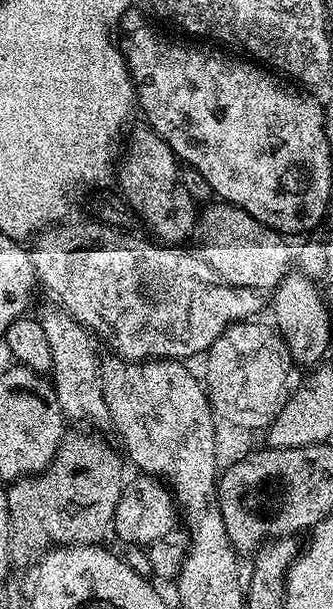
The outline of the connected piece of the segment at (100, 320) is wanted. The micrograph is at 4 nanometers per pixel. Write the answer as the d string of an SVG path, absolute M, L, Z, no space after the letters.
M62 221L52 227L45 228L32 240L31 254L35 273L37 274L40 286L50 291L52 298L60 306L69 312L69 316L79 321L87 328L102 344L106 343L114 351L116 358L130 363L143 363L147 359L179 359L189 361L192 355L204 356L209 346L233 323L242 323L245 320L252 320L257 315L256 311L261 307L262 296L251 287L233 287L225 279L211 269L211 265L200 254L192 255L181 245L162 245L157 241L150 241L148 238L140 239L136 233L126 233L124 230L117 230L106 223L91 221L91 223L73 223L74 221Z

